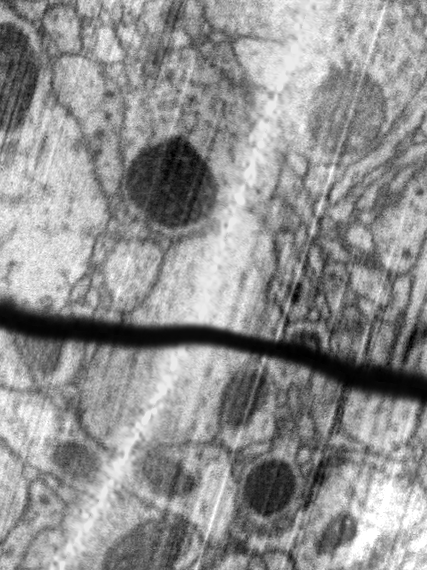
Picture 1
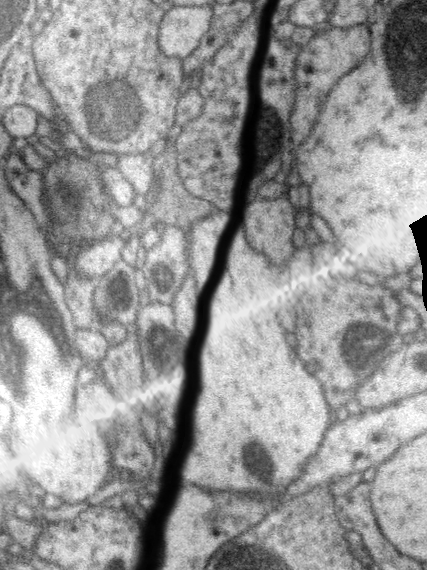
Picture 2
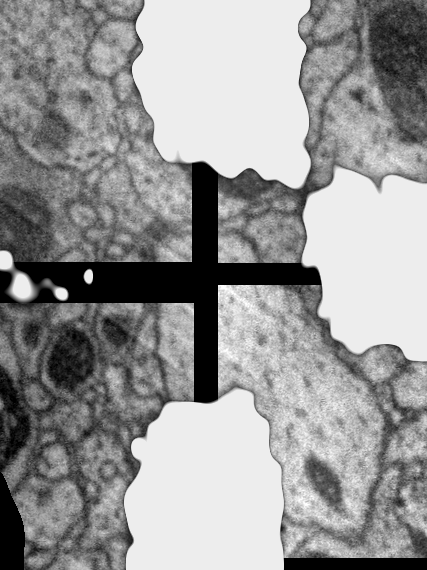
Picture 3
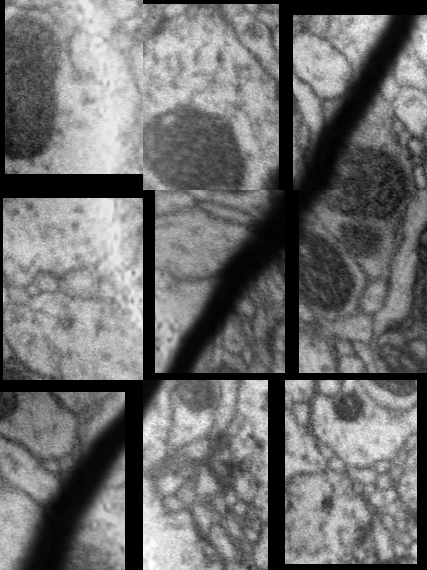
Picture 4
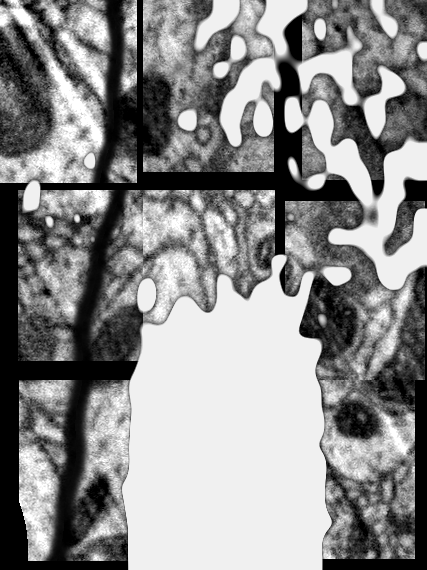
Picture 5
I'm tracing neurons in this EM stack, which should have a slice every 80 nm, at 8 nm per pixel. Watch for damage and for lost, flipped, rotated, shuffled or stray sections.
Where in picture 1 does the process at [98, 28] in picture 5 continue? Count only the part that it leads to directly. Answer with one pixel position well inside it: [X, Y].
[63, 24]

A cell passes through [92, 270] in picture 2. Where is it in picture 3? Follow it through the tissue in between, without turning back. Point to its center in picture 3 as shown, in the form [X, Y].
[72, 307]

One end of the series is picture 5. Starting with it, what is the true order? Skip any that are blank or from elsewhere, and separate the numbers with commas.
5, 4, 3, 2, 1

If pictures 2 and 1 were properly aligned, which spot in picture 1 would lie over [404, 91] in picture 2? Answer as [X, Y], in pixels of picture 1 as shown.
[12, 136]

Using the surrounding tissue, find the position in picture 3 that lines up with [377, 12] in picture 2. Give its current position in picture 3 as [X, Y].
[360, 15]

